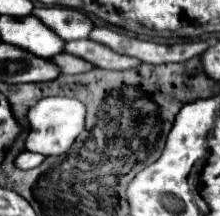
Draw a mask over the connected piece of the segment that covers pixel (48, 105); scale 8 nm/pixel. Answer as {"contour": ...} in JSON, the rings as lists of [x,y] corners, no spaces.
{"contour":[[[46,97],[30,107],[28,113],[30,133],[26,139],[26,149],[32,149],[42,155],[64,155],[72,149],[76,137],[86,127],[86,107],[74,97]]]}

